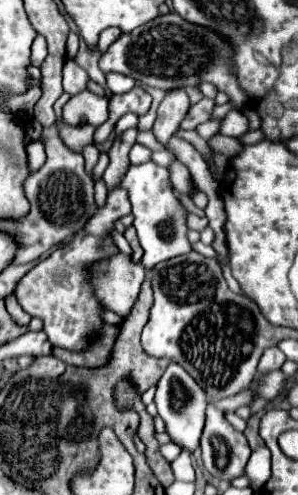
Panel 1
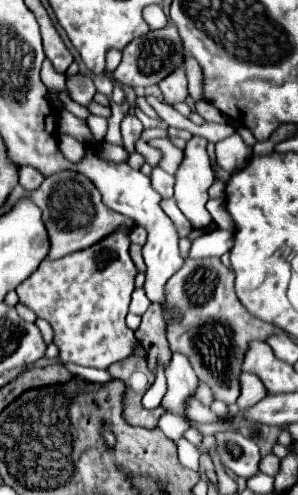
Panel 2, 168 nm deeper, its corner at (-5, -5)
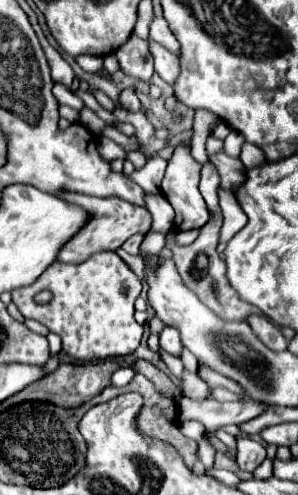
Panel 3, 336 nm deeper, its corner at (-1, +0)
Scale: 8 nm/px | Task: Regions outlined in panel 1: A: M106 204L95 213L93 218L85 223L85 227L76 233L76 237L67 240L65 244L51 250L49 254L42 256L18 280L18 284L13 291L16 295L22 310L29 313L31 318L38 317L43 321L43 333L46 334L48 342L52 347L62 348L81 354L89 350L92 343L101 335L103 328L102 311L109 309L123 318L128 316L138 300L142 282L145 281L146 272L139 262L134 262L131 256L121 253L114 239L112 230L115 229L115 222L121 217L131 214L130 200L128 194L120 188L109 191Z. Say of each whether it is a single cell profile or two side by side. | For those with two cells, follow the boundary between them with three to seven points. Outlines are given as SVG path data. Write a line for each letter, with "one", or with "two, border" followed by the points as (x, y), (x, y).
A: two, border (120, 252), (108, 259), (100, 260), (90, 269), (90, 284), (105, 308)

